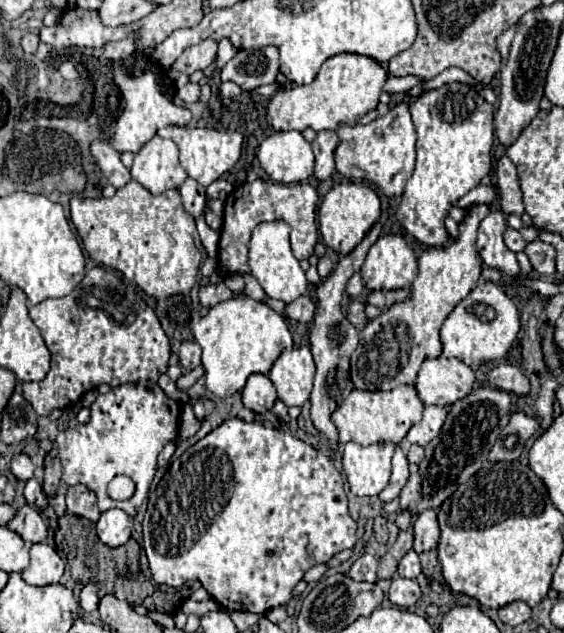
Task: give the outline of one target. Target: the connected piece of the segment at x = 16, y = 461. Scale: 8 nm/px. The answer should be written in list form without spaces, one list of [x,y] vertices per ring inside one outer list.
[[[18,454],[12,458],[12,474],[22,480],[28,482],[34,476],[34,464],[26,454]]]

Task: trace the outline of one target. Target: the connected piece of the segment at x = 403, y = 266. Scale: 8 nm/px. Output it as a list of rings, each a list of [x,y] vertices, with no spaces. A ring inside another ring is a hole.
[[[380,236],[368,250],[360,274],[370,292],[408,288],[418,274],[416,254],[402,236]]]

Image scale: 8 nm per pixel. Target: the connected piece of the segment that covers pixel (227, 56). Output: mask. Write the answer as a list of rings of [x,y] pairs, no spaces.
[[[224,38],[218,41],[218,52],[216,56],[216,66],[225,65],[235,54],[237,50],[232,46],[231,42]]]

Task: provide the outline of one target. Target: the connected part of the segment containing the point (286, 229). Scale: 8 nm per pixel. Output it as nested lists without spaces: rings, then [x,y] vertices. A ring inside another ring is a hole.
[[[262,222],[254,228],[252,232],[252,240],[250,240],[250,274],[258,280],[258,284],[262,286],[262,290],[274,298],[274,300],[282,300],[282,302],[292,302],[298,296],[304,296],[308,290],[308,280],[304,270],[300,268],[298,260],[294,258],[292,250],[290,250],[290,242],[288,242],[288,234],[290,234],[290,226],[286,226],[284,222]]]

